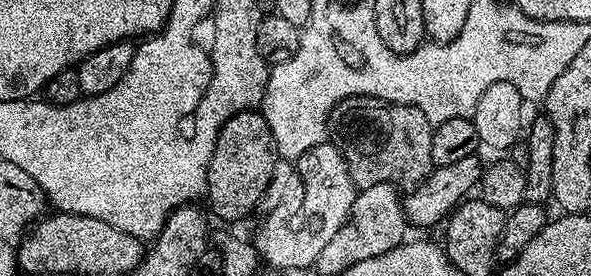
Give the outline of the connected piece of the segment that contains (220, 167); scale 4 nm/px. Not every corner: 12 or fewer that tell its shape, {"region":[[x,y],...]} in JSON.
{"region":[[261,110],[220,129],[205,198],[218,219],[257,208],[276,152]]}

